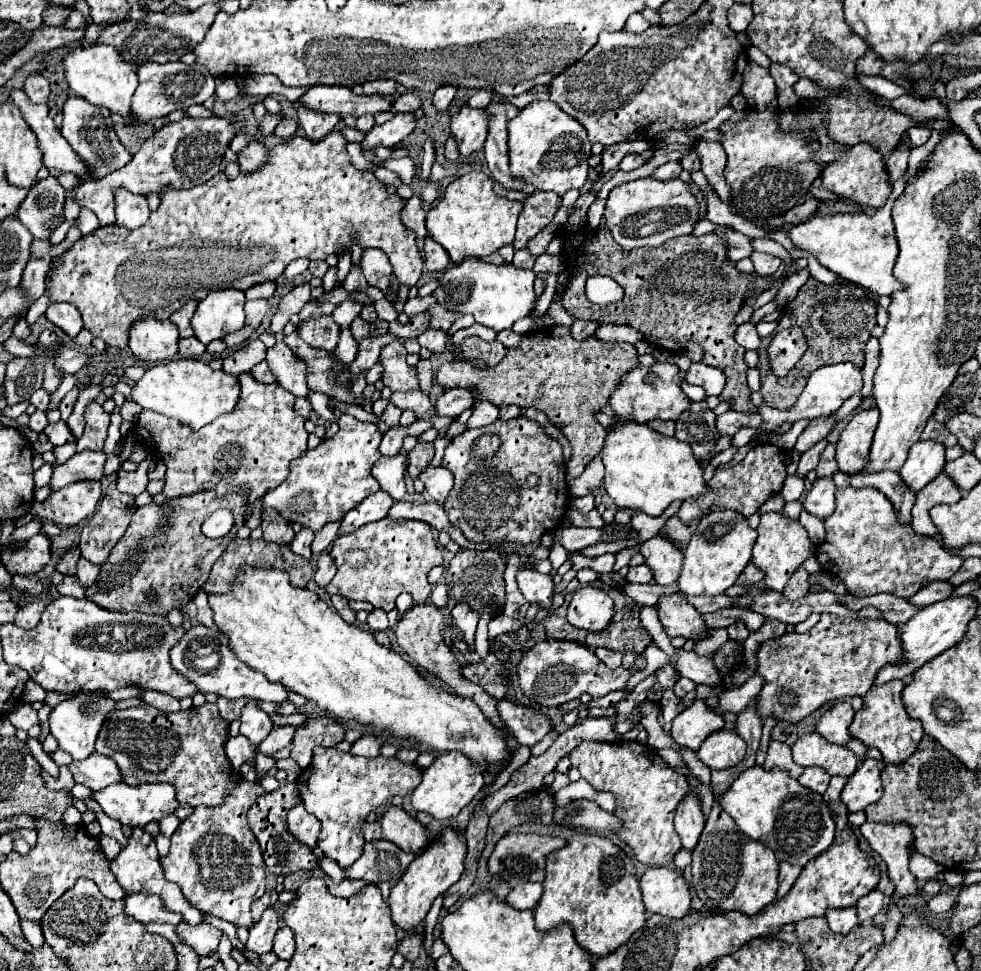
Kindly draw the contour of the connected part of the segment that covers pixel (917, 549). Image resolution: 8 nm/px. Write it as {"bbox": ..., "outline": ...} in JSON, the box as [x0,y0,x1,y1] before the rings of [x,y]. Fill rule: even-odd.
{"bbox":[817,487,963,599],"outline":[[[847,487],[847,489],[839,489],[835,497],[837,497],[837,507],[833,515],[825,519],[827,539],[817,547],[817,559],[821,563],[821,569],[837,575],[851,593],[859,597],[875,595],[875,593],[891,593],[903,599],[911,599],[921,589],[923,579],[949,581],[959,571],[963,557],[957,555],[953,557],[933,537],[917,535],[911,525],[901,523],[897,511],[893,509],[893,503],[879,489]]]}

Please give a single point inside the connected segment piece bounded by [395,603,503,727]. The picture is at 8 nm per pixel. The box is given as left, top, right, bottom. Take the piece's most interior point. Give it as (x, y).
(420, 632)

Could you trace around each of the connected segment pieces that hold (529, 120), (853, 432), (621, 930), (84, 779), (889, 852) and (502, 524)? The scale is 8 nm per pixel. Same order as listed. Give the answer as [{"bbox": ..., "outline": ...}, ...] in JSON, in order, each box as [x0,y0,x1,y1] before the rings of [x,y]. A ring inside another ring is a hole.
[{"bbox":[509,99,591,193],"outline":[[[539,99],[529,103],[517,117],[509,121],[509,159],[511,173],[533,183],[541,191],[565,193],[567,189],[577,189],[587,179],[587,159],[591,155],[591,143],[587,131],[561,111],[553,101]]]},{"bbox":[837,409,877,473],"outline":[[[865,409],[851,417],[837,441],[837,463],[843,473],[859,473],[869,459],[873,431],[877,427],[877,409]]]},{"bbox":[535,833,645,955],"outline":[[[573,833],[563,849],[547,855],[543,895],[535,907],[535,925],[549,931],[559,923],[573,927],[577,943],[591,955],[609,955],[645,925],[639,879],[629,855],[609,837]]]},{"bbox":[69,751,123,791],"outline":[[[97,751],[83,761],[73,761],[69,765],[69,771],[73,773],[73,779],[77,783],[83,783],[93,791],[103,791],[107,785],[123,781],[117,763],[113,763],[111,757],[105,757]]]},{"bbox":[863,823,917,906],"outline":[[[863,823],[863,837],[869,841],[871,849],[881,855],[887,863],[889,879],[895,885],[890,906],[904,896],[917,893],[915,877],[909,871],[909,845],[913,841],[913,831],[907,823]]]},{"bbox":[443,417,569,619],"outline":[[[517,417],[517,419],[497,419],[491,425],[485,425],[481,429],[467,429],[463,435],[451,439],[451,443],[445,449],[443,455],[443,467],[447,467],[453,475],[455,475],[455,487],[449,493],[449,499],[443,503],[443,509],[449,515],[449,521],[459,527],[463,531],[463,535],[473,541],[473,543],[497,543],[501,555],[507,559],[507,571],[505,571],[505,583],[507,583],[507,597],[505,597],[505,615],[511,619],[525,619],[525,613],[529,609],[527,599],[521,595],[519,587],[517,587],[517,571],[523,569],[535,569],[537,559],[529,559],[527,555],[509,555],[501,545],[503,543],[535,543],[541,539],[543,533],[553,531],[565,515],[565,505],[569,501],[569,491],[567,491],[567,481],[565,481],[565,459],[561,453],[561,445],[549,437],[545,433],[545,429],[527,417]],[[483,433],[497,433],[501,435],[501,447],[499,451],[485,461],[475,461],[471,457],[471,443],[475,441],[475,437],[483,435]]]}]

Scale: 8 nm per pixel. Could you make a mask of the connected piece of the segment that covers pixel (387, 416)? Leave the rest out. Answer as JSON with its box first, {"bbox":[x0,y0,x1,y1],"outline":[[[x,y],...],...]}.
{"bbox":[381,405,401,427],"outline":[[[387,405],[387,409],[383,411],[383,415],[381,415],[381,419],[389,425],[389,427],[395,427],[395,425],[399,425],[399,417],[401,417],[401,409],[399,407],[395,407],[395,405]]]}

